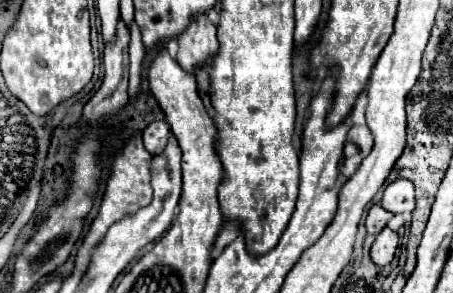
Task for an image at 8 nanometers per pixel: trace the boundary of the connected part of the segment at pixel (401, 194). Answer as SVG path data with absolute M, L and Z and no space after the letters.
M406 178L390 182L382 194L380 204L392 214L410 214L414 210L414 184Z

